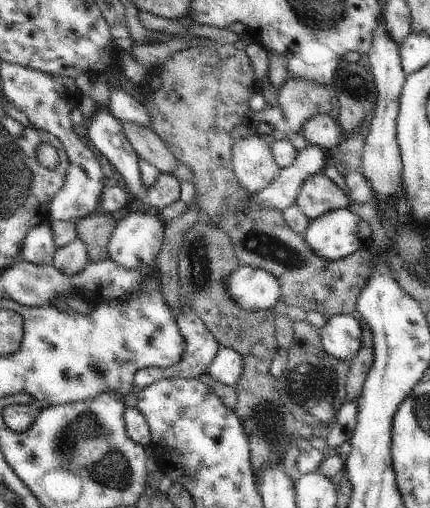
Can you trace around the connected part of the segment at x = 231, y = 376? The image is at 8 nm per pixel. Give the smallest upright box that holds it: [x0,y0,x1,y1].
[207,346,244,387]

